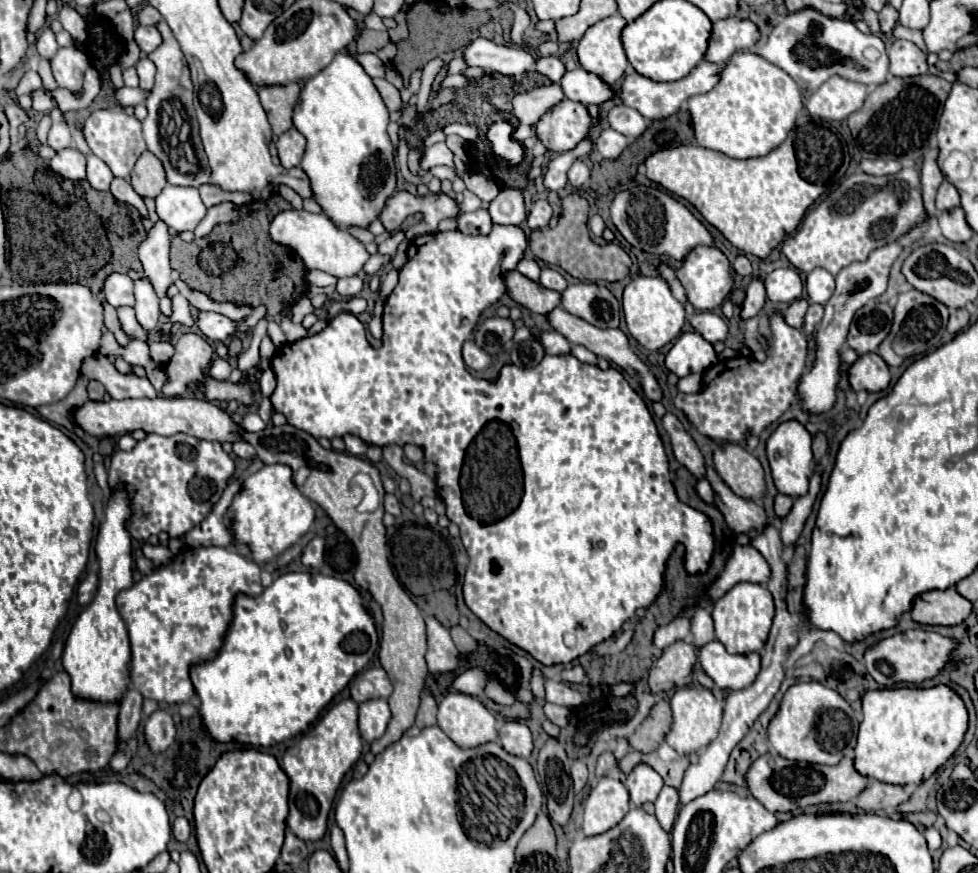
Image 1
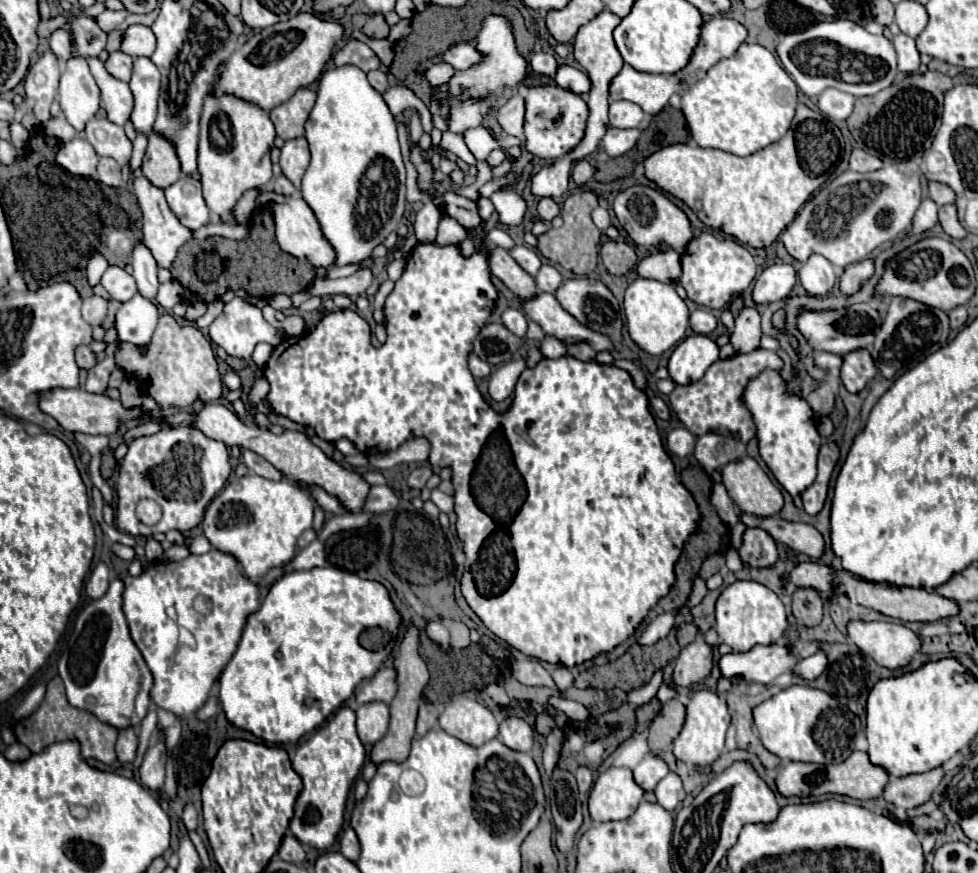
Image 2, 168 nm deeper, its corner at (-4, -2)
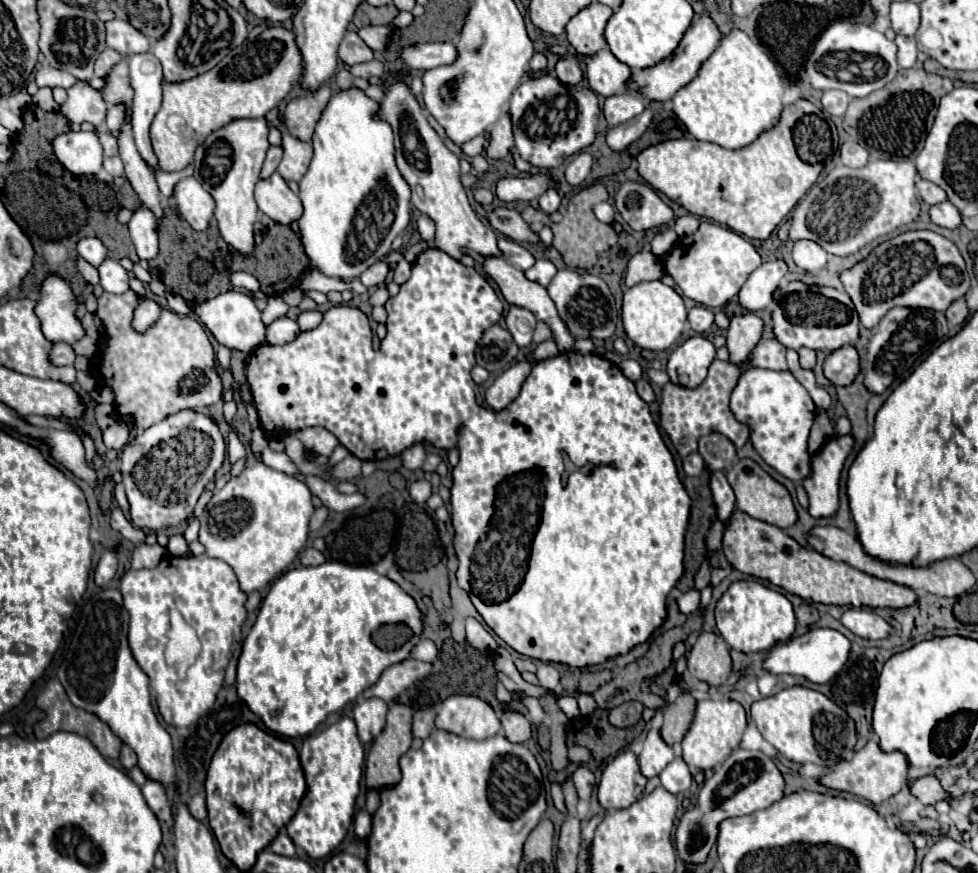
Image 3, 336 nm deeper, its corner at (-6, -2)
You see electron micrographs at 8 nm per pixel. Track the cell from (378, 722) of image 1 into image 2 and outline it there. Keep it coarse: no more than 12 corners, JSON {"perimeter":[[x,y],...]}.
{"perimeter":[[365,703],[357,709],[357,733],[377,743],[389,725],[389,705]]}

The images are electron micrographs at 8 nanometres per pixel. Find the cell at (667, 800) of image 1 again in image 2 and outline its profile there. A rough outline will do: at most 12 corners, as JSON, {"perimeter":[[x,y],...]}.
{"perimeter":[[675,773],[663,777],[655,789],[657,803],[675,811],[685,791]]}

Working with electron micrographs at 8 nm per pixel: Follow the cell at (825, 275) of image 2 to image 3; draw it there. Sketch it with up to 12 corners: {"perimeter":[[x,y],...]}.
{"perimeter":[[809,239],[793,243],[793,261],[805,271],[819,271],[827,251]]}

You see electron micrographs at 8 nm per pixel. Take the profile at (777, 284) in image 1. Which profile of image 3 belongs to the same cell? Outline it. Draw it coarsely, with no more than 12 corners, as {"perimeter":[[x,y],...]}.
{"perimeter":[[783,259],[767,261],[739,291],[745,311],[765,309],[787,273]]}

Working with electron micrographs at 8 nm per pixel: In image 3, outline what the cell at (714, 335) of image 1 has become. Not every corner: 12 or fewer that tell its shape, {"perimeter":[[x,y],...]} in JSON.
{"perimeter":[[703,305],[689,309],[689,325],[697,333],[709,331],[713,311]]}

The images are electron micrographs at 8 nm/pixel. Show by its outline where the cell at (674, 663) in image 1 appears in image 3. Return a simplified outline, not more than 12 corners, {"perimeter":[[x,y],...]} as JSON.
{"perimeter":[[701,633],[689,673],[725,685],[733,671],[725,639]]}

